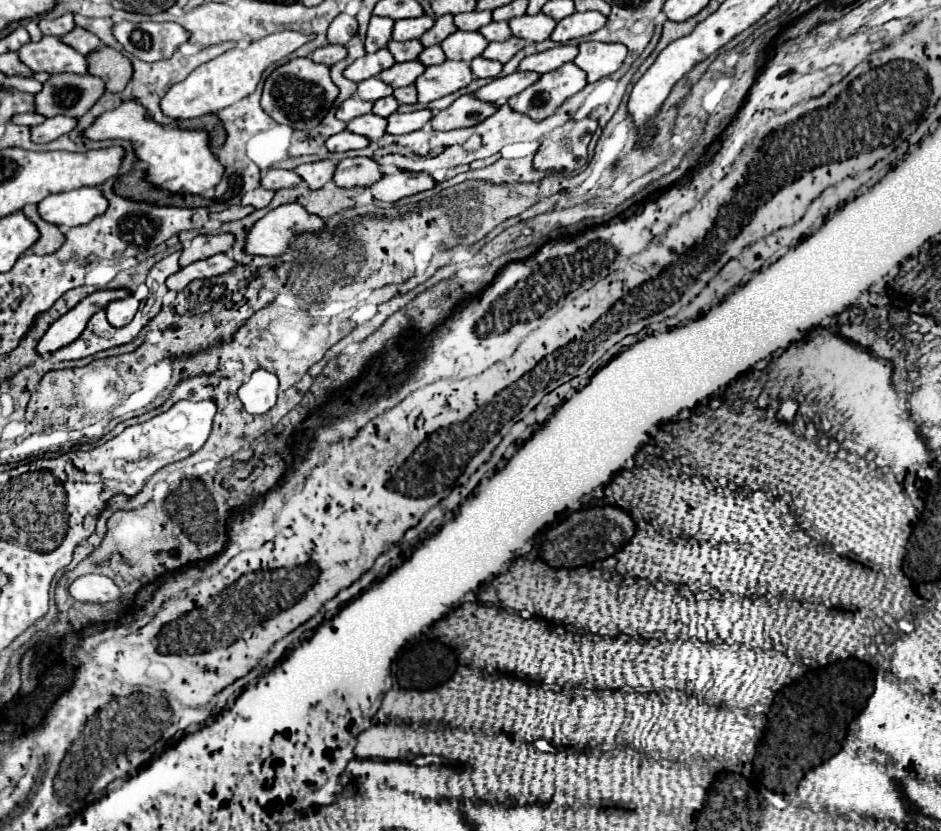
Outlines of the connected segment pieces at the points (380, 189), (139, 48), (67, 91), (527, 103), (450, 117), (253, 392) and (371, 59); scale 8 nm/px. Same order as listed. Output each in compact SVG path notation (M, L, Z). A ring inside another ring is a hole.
M399 172L393 176L383 176L379 182L375 182L369 190L373 198L383 202L397 202L407 196L431 190L435 186L435 180L429 174L421 172Z
M119 22L113 34L127 52L145 62L171 58L173 52L191 38L191 32L175 22Z
M51 76L35 96L35 112L51 118L57 114L79 118L105 94L105 82L97 76Z
M567 62L563 68L543 74L539 82L511 98L509 104L519 112L527 112L533 120L543 120L551 116L569 96L583 90L585 84L587 74L573 62Z
M465 94L465 96L459 96L449 108L437 112L433 116L431 124L435 130L469 128L469 126L483 122L497 110L499 110L499 106L495 102L485 102L485 100L477 98L475 94Z
M257 370L239 388L239 400L249 414L265 414L277 402L277 376L267 370Z
M381 48L373 54L365 54L363 58L355 60L343 74L345 74L345 78L349 78L353 82L361 82L361 80L381 74L385 68L391 68L393 64L395 64L395 58L391 56L391 52L387 48Z

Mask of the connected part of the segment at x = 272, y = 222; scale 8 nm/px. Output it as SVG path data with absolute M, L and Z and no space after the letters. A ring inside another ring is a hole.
M283 204L255 222L247 236L245 250L259 256L281 256L291 238L299 234L319 234L325 230L325 220L307 212L301 204Z

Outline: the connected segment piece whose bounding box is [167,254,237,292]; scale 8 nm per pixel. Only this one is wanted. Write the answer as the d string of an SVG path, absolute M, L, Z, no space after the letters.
M215 254L207 260L199 260L195 264L189 264L185 268L181 268L177 274L167 278L167 288L181 292L189 282L199 280L199 278L213 278L213 276L221 276L229 270L235 268L235 260L227 254Z

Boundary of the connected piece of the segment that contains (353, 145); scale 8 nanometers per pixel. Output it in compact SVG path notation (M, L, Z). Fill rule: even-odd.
M343 130L325 142L329 152L347 152L347 150L357 150L357 148L367 148L367 144L369 144L367 136L355 134L349 130Z

